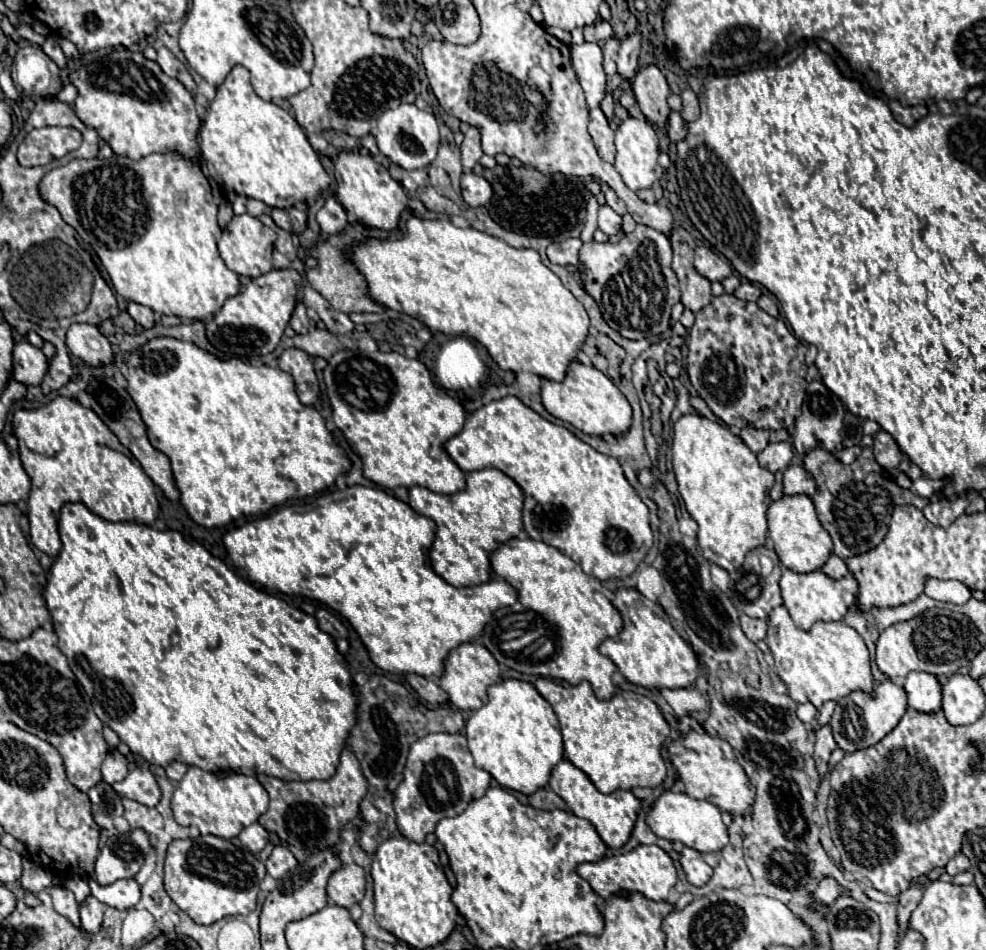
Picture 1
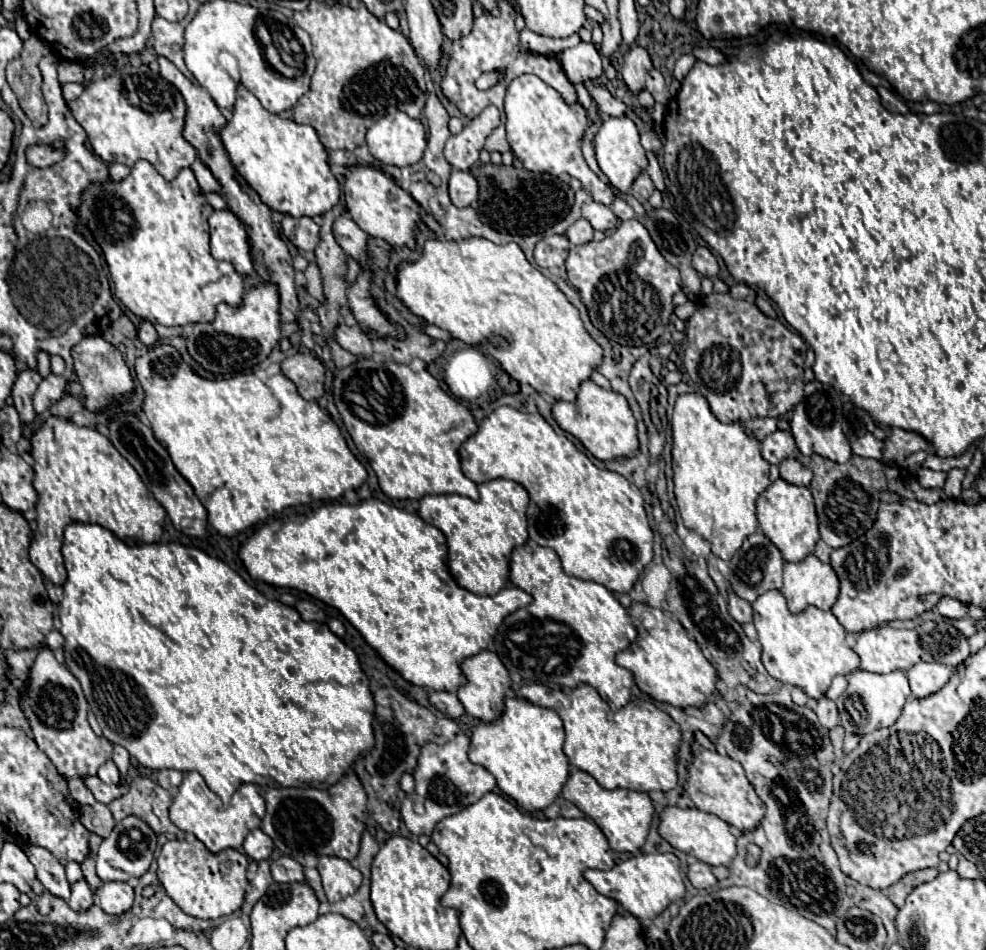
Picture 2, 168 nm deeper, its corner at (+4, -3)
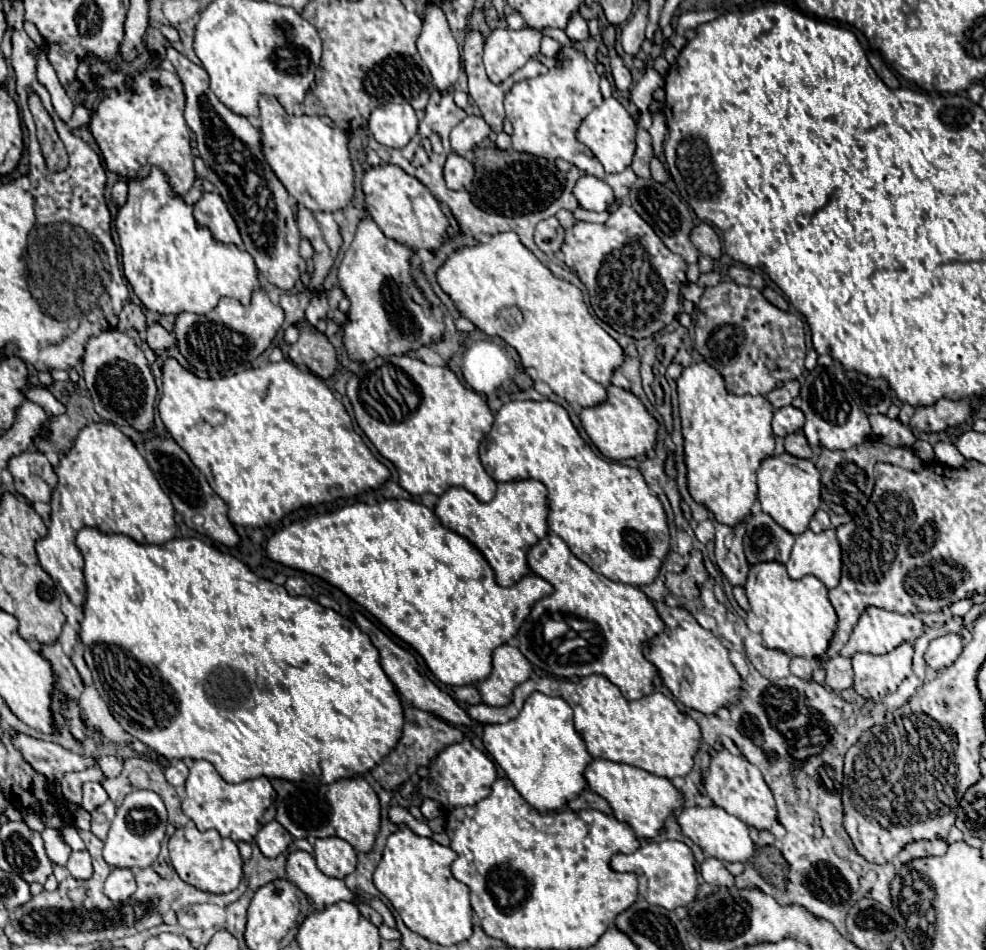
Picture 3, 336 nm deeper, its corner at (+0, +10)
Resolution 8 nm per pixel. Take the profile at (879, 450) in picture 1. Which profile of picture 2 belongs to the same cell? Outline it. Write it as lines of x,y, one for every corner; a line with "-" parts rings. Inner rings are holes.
893,428
891,436
885,440
883,458
889,464
901,466
903,458
907,458
909,454
919,452
919,450
925,450
925,452
931,450
931,444
921,434
909,432
909,430
903,430
903,428

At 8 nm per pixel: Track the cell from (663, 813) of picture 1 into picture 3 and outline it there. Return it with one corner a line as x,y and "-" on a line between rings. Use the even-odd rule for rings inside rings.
699,805
683,807
681,811
677,811
677,823
679,823
681,833
685,837
689,837
707,855
711,855
719,861
741,861
741,863
745,863
755,853
747,825
741,819
737,819
735,815
729,815
721,807
715,807
715,805
711,805
711,807
699,807

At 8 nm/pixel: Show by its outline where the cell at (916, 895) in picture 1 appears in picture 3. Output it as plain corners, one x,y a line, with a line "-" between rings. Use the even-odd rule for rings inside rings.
915,841
909,843
907,847
901,849
901,853
897,855
901,865
907,865
909,861
917,859
917,857
939,857
947,853
947,843
941,841

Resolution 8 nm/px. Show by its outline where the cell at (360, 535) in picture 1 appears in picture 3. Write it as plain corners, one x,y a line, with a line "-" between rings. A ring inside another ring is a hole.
385,499
385,501
379,501
375,505
369,505
369,503
353,503
353,505
345,505
337,511
331,511
331,513
313,513
313,515
307,515
305,519
297,519
297,521
291,521
287,527
275,531
269,539
267,539
267,557
275,563
281,563
285,567
291,567
291,569
299,569
299,571
305,571
305,573
311,573
311,575
317,575
321,579
325,579
327,583
335,585
337,589
341,589
347,597
351,597
353,601
357,601
361,607
365,607
373,617
377,617
393,635
397,635
401,641
405,641
407,645
411,645
421,657
423,661
427,663
429,671
445,685
451,685
451,687
463,687
463,685
473,685
475,681
481,681
485,679
489,673
491,673
491,651
497,647
497,645
503,645
507,643
509,639
515,637
517,629
521,627
523,619
527,617
531,605
541,599
541,597
547,597
553,593
553,587
537,577
537,575
525,575
521,581
517,581
513,587
499,587
495,583
495,575
493,575
493,569
489,567
489,563
483,559
483,555
461,535
453,533
451,529
443,529
441,521
437,519
437,515
421,505
421,503
415,503
415,501
409,501
409,499

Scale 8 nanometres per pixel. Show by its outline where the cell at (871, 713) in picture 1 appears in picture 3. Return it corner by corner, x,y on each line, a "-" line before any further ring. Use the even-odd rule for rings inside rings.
903,643
887,655
857,653
853,657
857,695
871,695
873,701
881,701
887,693
895,693
903,679
911,673
913,645

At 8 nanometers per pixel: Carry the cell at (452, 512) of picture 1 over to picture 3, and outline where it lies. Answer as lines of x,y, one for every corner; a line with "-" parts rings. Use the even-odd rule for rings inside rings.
517,479
497,483
497,493
493,501
481,503
473,493
463,487
451,487
435,505
435,515
445,527
467,537
487,559
495,571
497,583
501,587
515,585
523,575
529,573
527,551
541,537
547,535
547,493
541,481

